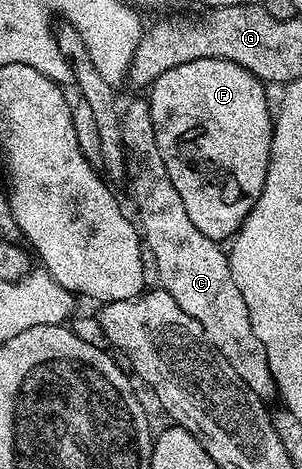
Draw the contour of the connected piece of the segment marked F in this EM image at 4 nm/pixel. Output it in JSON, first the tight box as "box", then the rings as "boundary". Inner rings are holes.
{"box":[146,59,274,243],"boundary":[[[194,59],[190,63],[182,63],[182,67],[170,67],[170,71],[158,75],[158,79],[153,81],[150,86],[152,94],[147,94],[146,97],[148,110],[154,119],[154,135],[158,135],[158,151],[162,151],[162,163],[166,163],[166,175],[170,175],[170,183],[174,183],[174,191],[178,191],[178,196],[186,207],[186,215],[190,215],[194,227],[198,227],[198,231],[202,231],[202,235],[206,235],[206,239],[217,243],[227,242],[236,236],[246,215],[250,215],[254,203],[258,203],[258,195],[262,195],[262,187],[266,183],[266,171],[270,163],[274,109],[273,106],[268,106],[268,93],[264,89],[267,89],[265,82],[238,63],[230,63],[226,59]]]}

